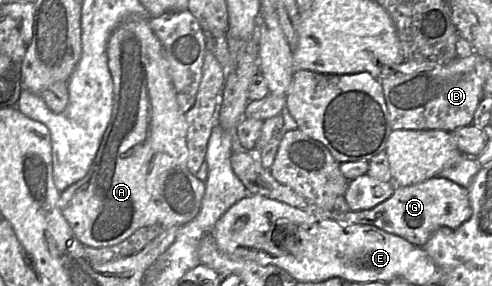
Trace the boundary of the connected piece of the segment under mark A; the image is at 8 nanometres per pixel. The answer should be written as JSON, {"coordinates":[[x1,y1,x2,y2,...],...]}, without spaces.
{"coordinates":[[126,19,111,34,107,44,108,68,113,82,111,118,87,174,65,189,59,207,77,239,94,248,115,246,135,231,150,225,182,226,199,213,205,182,187,168,187,123,180,111,169,75,169,61,148,20]]}

